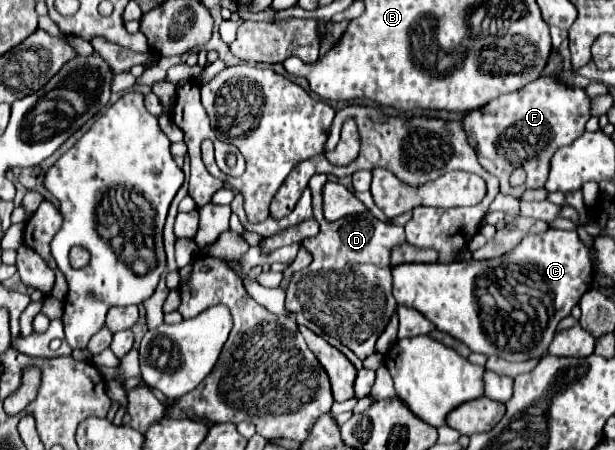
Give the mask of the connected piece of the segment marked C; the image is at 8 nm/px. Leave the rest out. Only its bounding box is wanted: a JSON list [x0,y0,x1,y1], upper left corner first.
[392,230,592,362]

